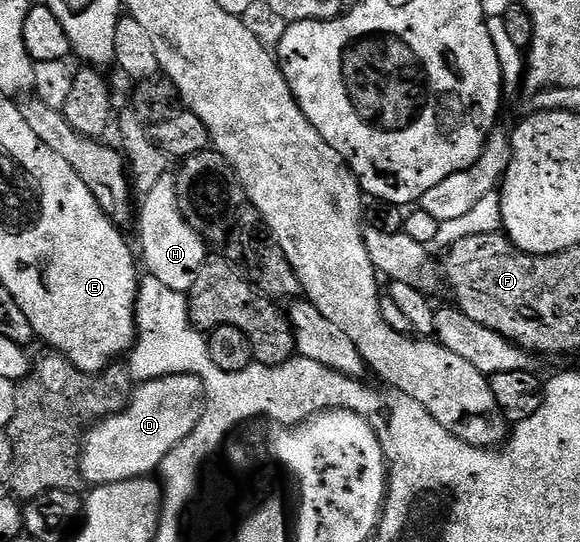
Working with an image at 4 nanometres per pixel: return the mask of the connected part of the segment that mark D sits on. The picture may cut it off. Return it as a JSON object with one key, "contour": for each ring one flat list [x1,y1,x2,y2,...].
{"contour":[[165,375,142,383,122,412,86,431,79,456,84,479,97,487,154,475,165,456,197,428,204,409,205,387,197,375]]}

